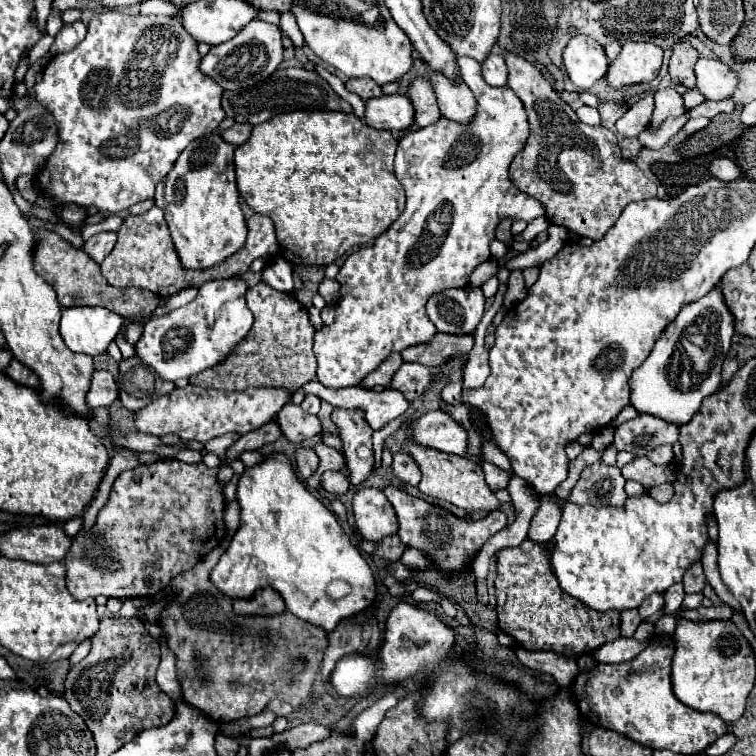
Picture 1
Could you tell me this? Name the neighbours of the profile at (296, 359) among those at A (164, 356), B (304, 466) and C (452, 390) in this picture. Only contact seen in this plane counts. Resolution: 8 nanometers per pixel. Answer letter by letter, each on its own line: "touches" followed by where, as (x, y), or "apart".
A: touches (237, 344)
B: apart
C: apart

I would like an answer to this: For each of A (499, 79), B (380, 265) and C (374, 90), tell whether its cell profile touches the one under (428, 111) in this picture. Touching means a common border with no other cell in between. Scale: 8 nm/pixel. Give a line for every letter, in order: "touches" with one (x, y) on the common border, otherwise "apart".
A: apart
B: touches (431, 124)
C: apart

